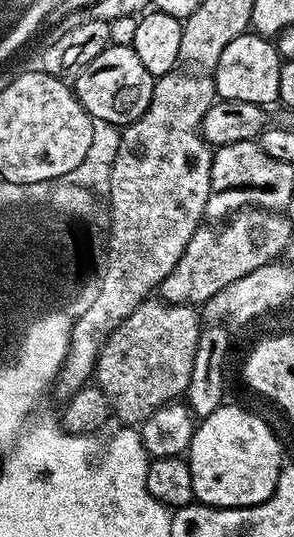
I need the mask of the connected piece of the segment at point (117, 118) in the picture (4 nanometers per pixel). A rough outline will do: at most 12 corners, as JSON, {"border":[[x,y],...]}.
{"border":[[111,44],[73,77],[91,120],[125,126],[155,79],[133,46]]}

